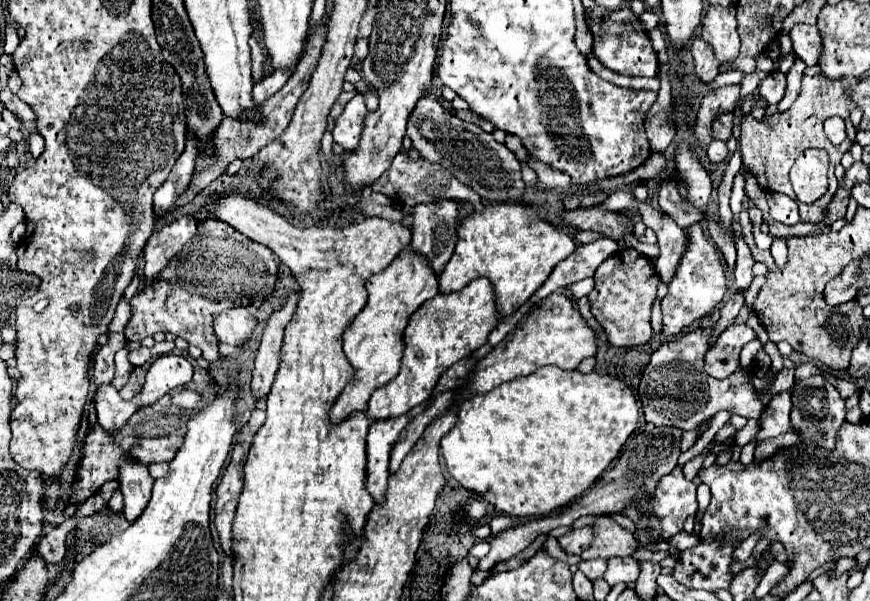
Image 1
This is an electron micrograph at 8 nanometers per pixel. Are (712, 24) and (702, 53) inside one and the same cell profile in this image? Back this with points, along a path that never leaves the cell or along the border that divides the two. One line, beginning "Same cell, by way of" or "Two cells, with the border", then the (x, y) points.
Two cells, with the border (699, 35), (711, 46), (712, 52), (715, 54), (716, 62), (721, 67)

